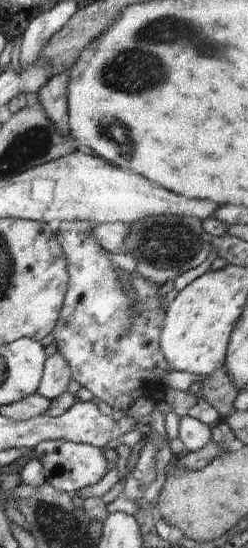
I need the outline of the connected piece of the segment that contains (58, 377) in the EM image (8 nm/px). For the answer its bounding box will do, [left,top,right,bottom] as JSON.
[36,352,71,400]

